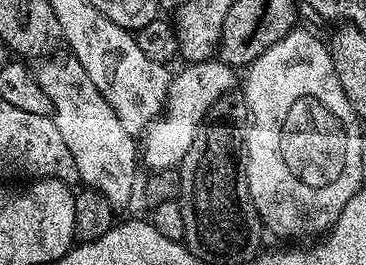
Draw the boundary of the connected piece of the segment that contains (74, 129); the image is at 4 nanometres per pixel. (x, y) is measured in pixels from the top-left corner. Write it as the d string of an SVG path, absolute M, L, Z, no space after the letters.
M73 55L58 56L39 60L38 69L33 70L34 79L40 91L48 95L56 131L60 131L68 151L72 151L72 159L76 159L78 181L86 184L83 186L87 190L97 191L110 206L121 211L134 197L134 180L140 170L135 138L120 127L120 119L116 119L116 113L108 107L108 99L96 91L96 83L88 79L76 58Z

